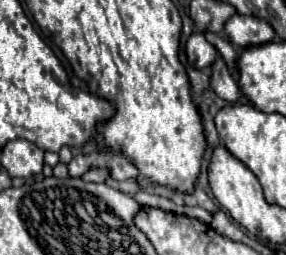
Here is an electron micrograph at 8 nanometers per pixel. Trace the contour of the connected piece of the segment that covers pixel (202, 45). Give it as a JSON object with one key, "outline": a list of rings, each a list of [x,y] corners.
{"outline":[[[194,32],[186,42],[186,56],[196,68],[208,68],[216,60],[218,50],[204,38],[204,34]]]}

